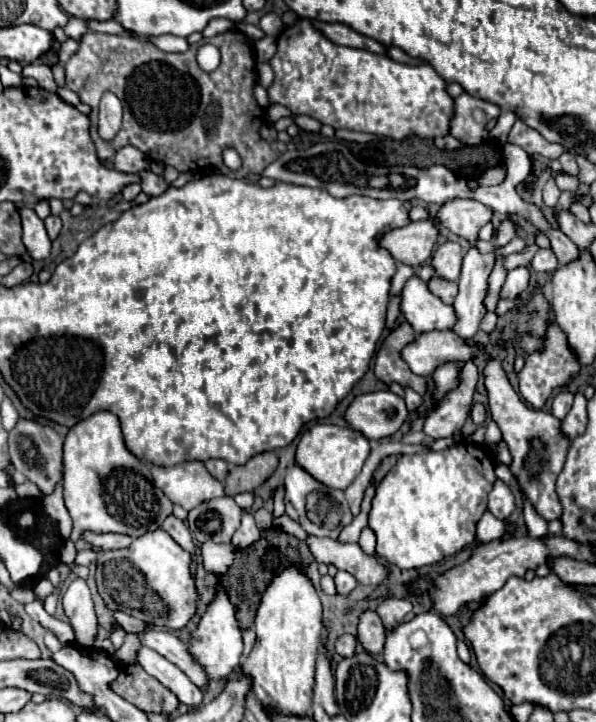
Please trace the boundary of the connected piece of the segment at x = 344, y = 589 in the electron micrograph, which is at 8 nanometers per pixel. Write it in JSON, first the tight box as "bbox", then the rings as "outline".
{"bbox":[335,572,357,596],"outline":[[[337,572],[337,576],[335,576],[335,586],[337,586],[337,594],[347,596],[347,594],[357,586],[357,580],[355,580],[349,572]]]}

